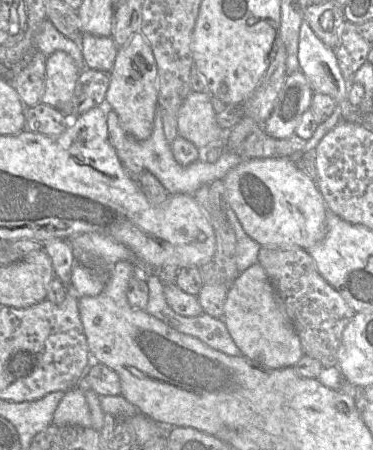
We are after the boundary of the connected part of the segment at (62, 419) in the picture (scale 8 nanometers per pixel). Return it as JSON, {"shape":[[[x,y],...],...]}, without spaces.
{"shape":[[[76,387],[65,393],[56,408],[52,424],[92,427],[92,416],[85,392]]]}

